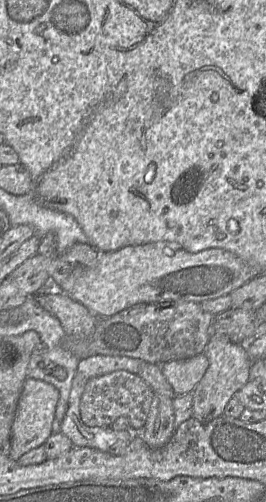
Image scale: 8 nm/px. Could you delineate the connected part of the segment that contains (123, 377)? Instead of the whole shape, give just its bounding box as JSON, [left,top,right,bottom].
[81,370,154,432]

